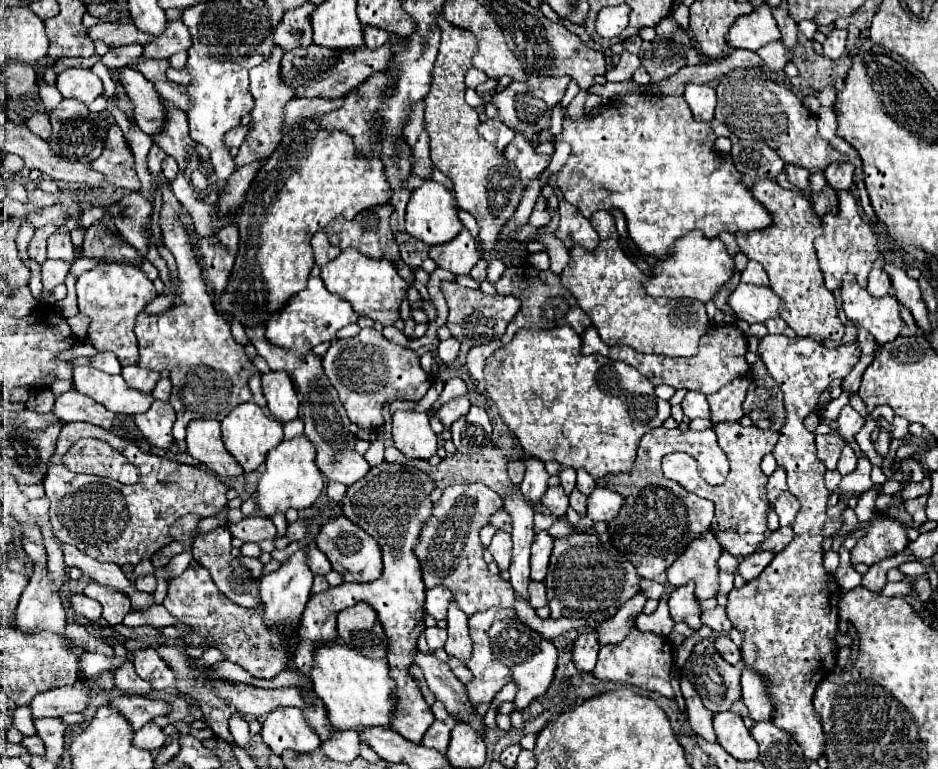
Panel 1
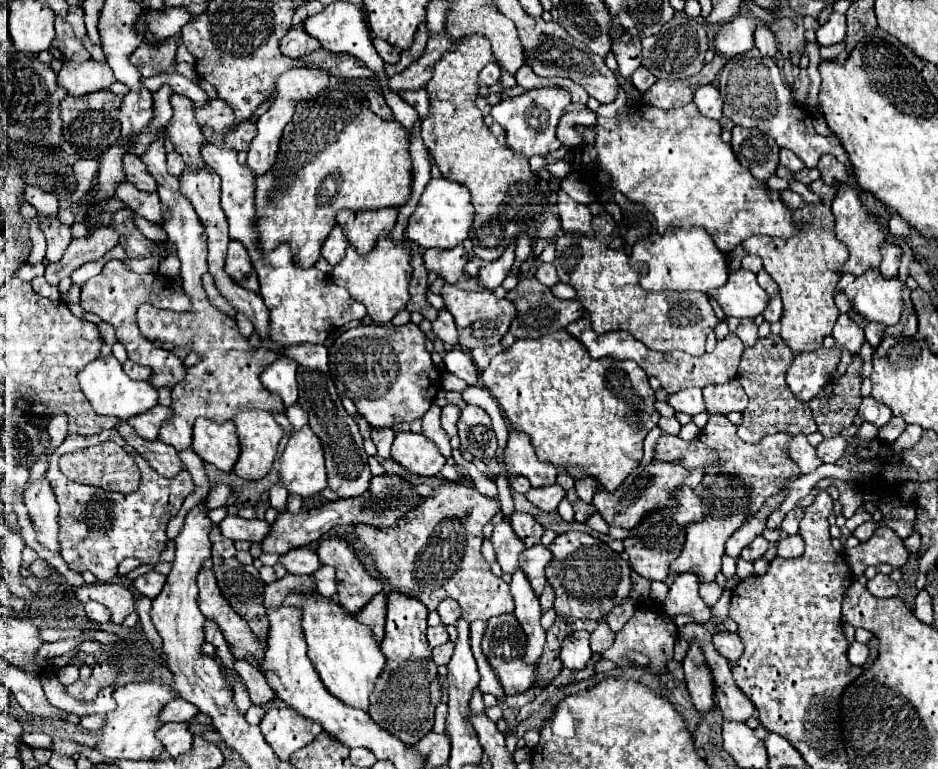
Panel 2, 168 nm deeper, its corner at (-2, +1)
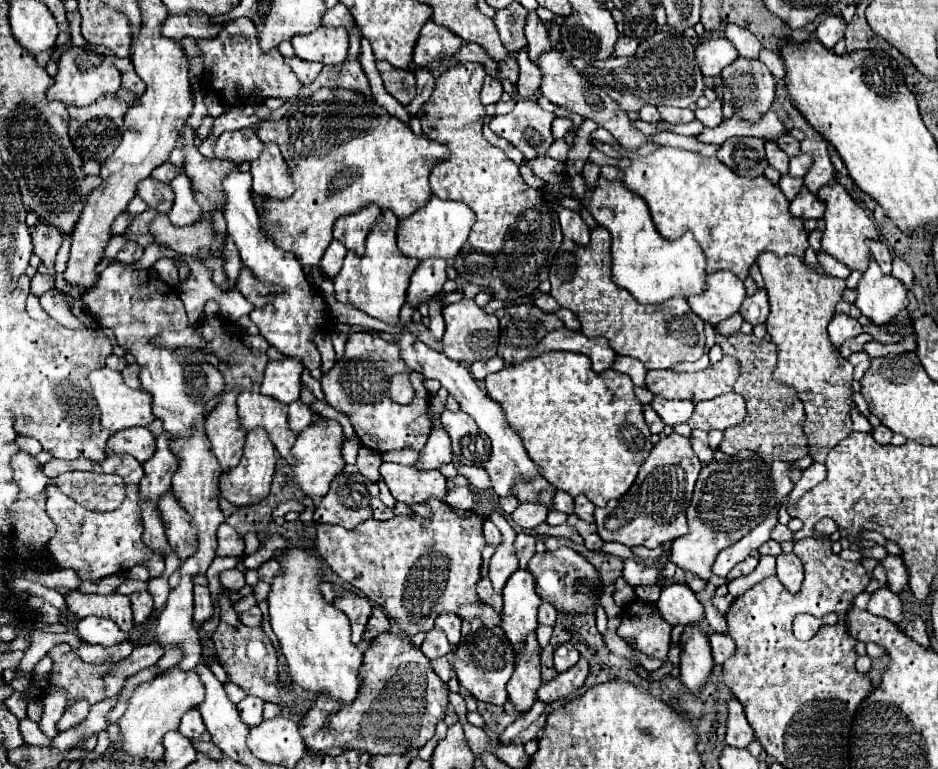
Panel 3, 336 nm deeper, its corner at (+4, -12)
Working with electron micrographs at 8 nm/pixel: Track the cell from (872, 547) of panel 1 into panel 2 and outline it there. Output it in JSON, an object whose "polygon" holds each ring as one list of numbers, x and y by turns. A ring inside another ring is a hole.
{"polygon":[[879,527,869,541,859,543,853,549,845,549,843,555,855,577,861,577,869,565,877,567,889,563,893,567,903,567,909,559,903,539,889,527]]}

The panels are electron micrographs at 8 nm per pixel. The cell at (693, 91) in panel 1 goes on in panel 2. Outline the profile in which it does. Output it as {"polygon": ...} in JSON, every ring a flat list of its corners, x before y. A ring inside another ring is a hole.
{"polygon":[[703,85,695,91,693,103,697,105,699,113,711,119,721,119,721,95,715,85]]}

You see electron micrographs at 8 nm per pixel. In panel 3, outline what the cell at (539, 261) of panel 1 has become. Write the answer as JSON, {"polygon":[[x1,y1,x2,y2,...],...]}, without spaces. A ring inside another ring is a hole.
{"polygon":[[541,294,541,296,535,300,535,306,541,308,543,312,549,312,549,314,555,314,555,312,561,308,551,294]]}

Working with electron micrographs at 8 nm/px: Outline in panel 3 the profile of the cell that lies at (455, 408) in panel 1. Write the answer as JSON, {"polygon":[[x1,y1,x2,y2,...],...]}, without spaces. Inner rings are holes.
{"polygon":[[433,430,419,454,421,458,413,464,413,468,417,470,437,470,441,464,449,464,453,458,453,452,445,430]]}

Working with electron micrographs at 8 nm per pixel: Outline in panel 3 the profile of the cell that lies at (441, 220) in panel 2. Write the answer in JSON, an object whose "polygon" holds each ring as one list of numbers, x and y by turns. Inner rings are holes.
{"polygon":[[433,196,427,206,417,210,413,216,399,220,397,226,397,246,403,254,425,260,425,258,455,258,459,250,463,248,471,228,475,224,475,214,471,208,467,208,463,202,451,202,451,200,439,200]]}

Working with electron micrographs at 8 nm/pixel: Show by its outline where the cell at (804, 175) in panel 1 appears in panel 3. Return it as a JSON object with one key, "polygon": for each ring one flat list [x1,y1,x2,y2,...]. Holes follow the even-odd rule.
{"polygon":[[771,140,765,142,765,152,767,152,769,164,771,164,773,168,777,168,781,174,787,174,787,168,789,168,789,156,787,156,783,150,779,150,779,146,777,146,775,142,771,142]]}

